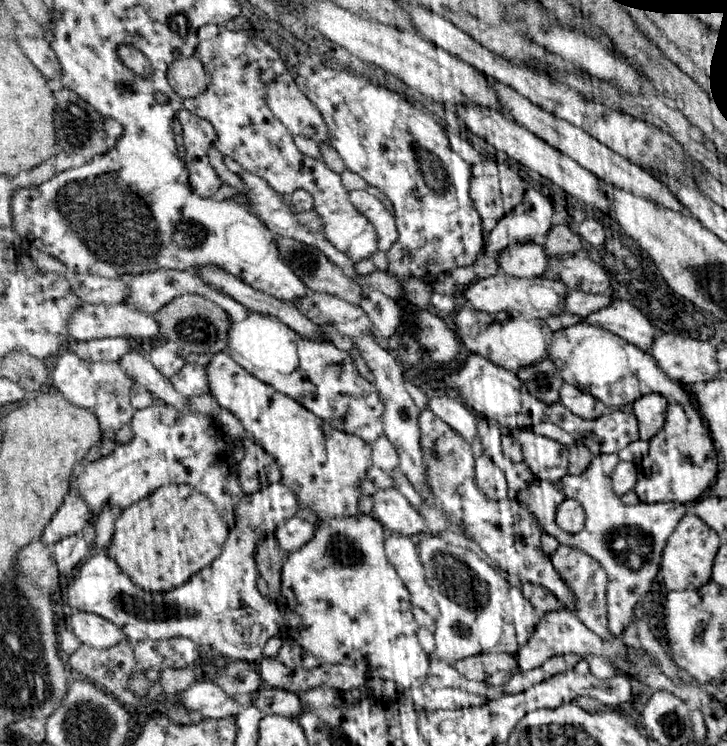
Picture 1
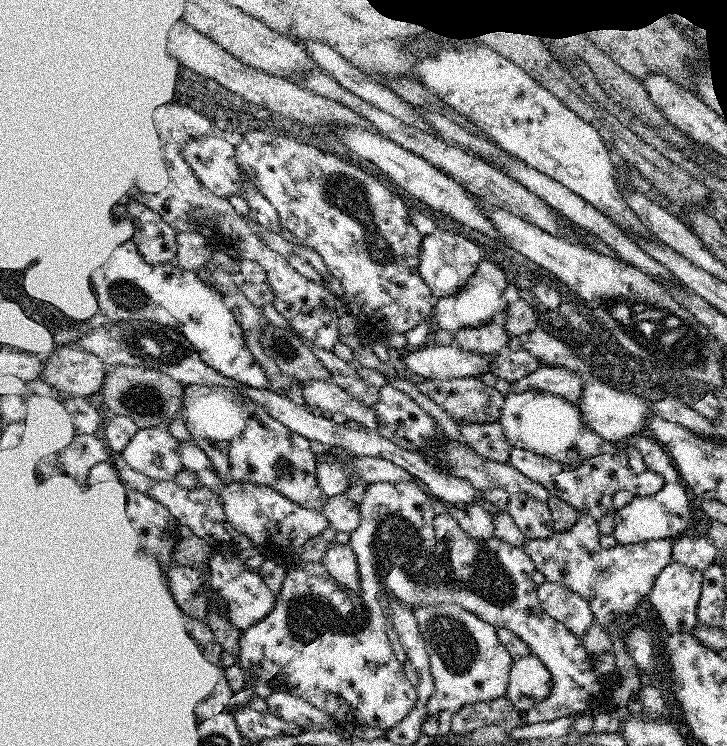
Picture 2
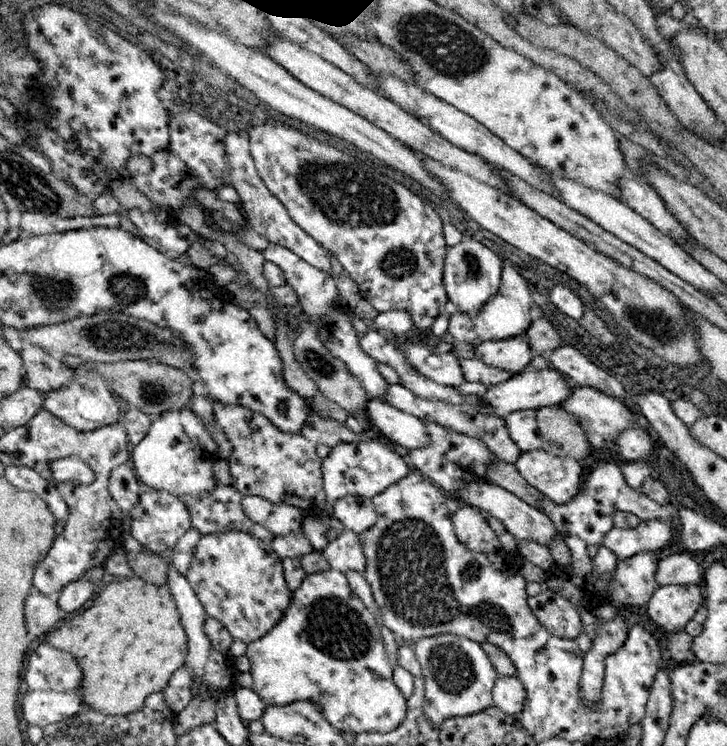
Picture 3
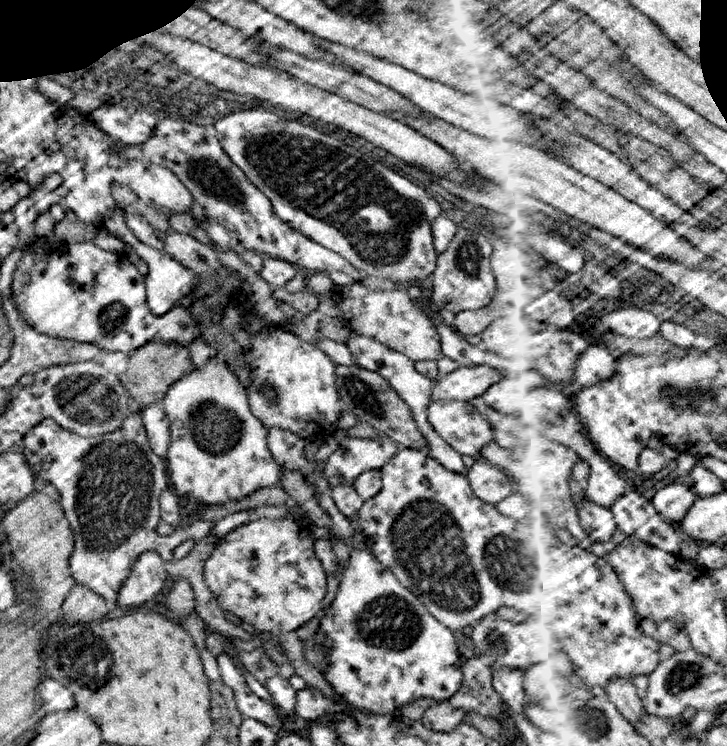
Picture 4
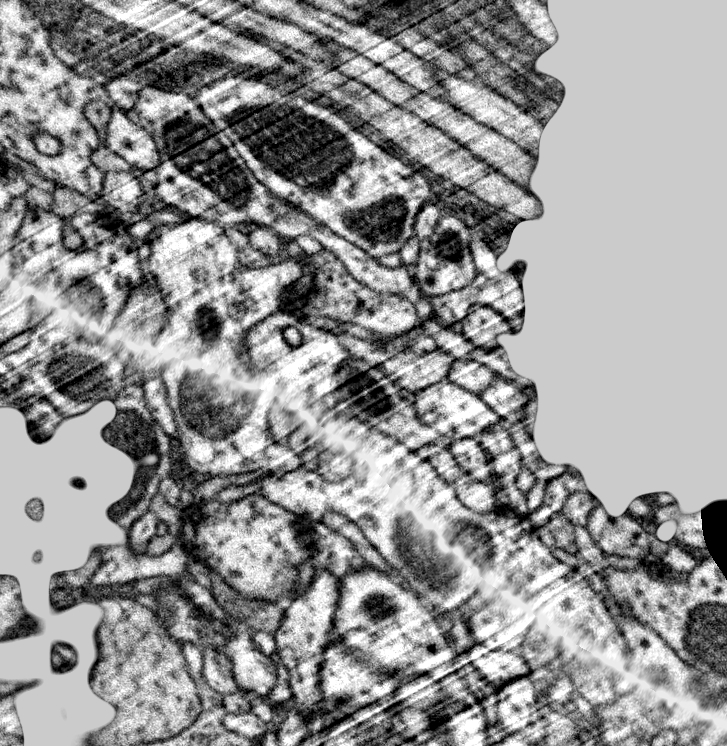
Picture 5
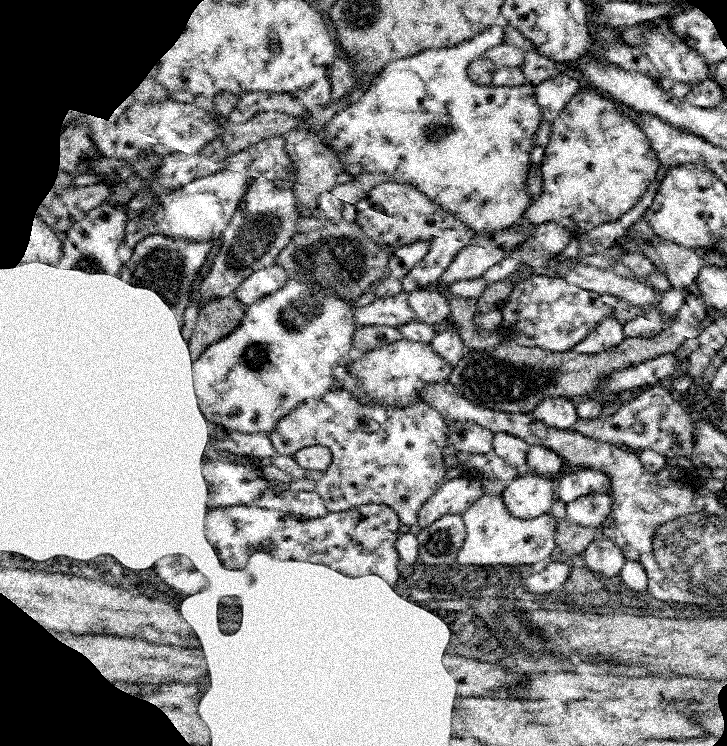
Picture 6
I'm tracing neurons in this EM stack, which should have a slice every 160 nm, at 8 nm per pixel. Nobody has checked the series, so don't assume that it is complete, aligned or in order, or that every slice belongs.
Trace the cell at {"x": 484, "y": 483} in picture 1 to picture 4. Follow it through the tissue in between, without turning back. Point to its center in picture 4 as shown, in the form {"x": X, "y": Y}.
{"x": 487, "y": 482}

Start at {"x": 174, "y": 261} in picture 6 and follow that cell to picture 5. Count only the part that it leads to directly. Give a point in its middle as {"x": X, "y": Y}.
{"x": 83, "y": 294}

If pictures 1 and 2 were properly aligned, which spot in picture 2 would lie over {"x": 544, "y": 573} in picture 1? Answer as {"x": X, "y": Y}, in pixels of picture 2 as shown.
{"x": 527, "y": 622}

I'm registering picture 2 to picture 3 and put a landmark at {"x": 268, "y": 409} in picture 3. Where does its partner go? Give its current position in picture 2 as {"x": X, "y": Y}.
{"x": 252, "y": 406}

